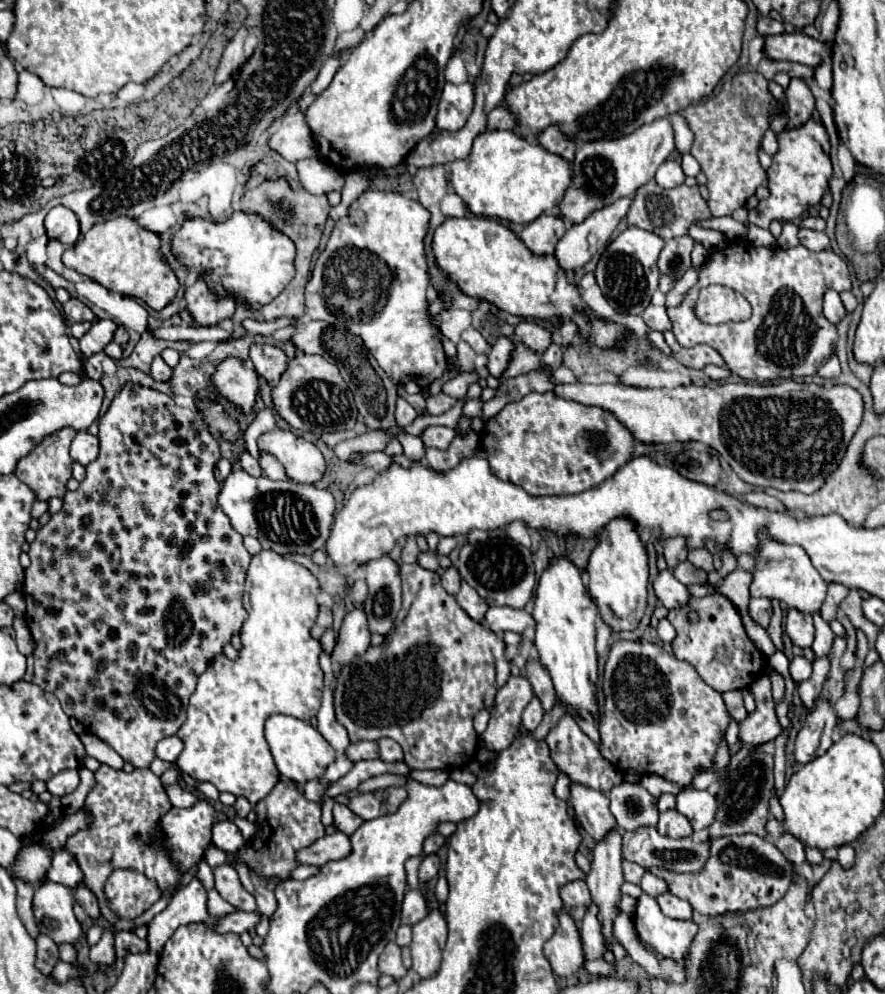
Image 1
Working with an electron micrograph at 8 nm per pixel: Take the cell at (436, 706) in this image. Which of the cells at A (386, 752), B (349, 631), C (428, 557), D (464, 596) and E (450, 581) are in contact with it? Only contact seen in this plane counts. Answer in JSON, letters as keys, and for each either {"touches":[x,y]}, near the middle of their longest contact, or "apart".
{"A":{"touches":[395,742]},"B":{"touches":[355,657]},"C":{"touches":[426,568]},"D":{"touches":[465,611]},"E":{"touches":[444,588]}}

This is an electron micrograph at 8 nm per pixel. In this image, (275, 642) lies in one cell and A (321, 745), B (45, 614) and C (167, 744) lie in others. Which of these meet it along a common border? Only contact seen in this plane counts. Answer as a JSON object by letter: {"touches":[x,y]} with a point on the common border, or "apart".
{"A":{"touches":[267,741]},"B":{"touches":[194,690]},"C":{"touches":[181,749]}}

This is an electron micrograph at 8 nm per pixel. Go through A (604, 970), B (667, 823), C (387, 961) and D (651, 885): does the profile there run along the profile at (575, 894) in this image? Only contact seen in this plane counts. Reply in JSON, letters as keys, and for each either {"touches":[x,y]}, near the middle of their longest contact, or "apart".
{"A":"apart","B":"apart","C":"apart","D":"apart"}

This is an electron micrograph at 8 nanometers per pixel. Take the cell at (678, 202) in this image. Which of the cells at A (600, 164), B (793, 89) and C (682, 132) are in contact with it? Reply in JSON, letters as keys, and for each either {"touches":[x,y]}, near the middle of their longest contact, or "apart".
{"A":{"touches":[641,185]},"B":"apart","C":"apart"}

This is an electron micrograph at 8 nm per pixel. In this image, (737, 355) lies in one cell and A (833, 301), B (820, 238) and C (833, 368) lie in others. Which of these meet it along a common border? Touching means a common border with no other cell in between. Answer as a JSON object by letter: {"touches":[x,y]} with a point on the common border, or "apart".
{"A":{"touches":[821,304]},"B":{"touches":[813,250]},"C":{"touches":[824,362]}}

